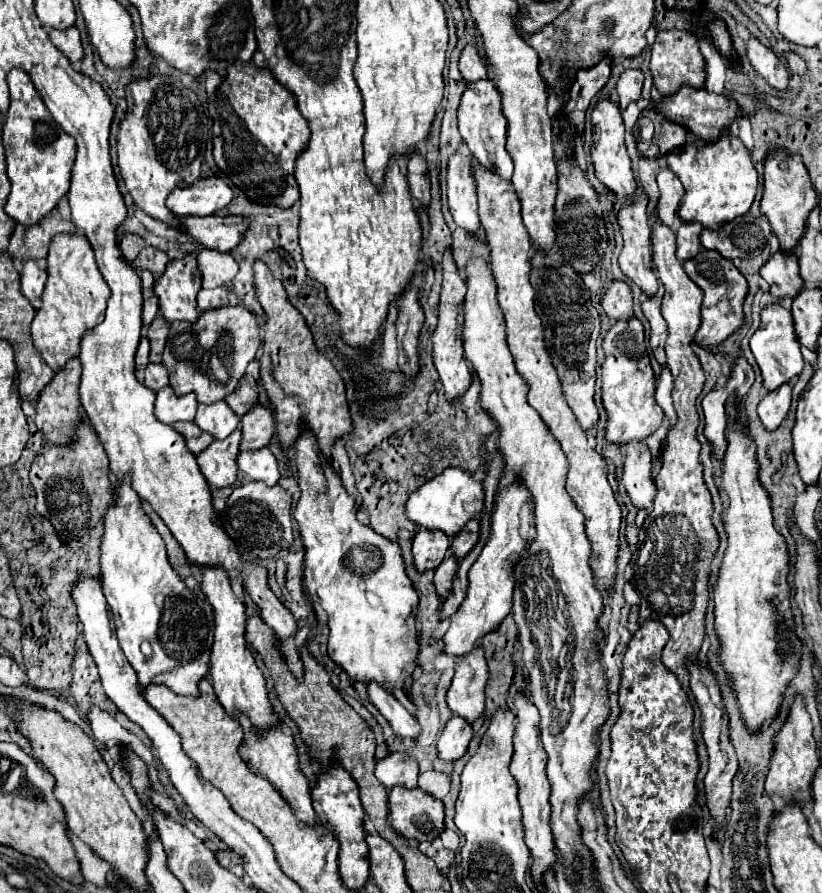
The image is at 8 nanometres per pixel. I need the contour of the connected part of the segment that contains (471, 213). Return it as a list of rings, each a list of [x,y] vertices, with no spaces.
[[[452,155],[448,161],[448,207],[458,227],[474,235],[480,229],[476,211],[476,185],[470,173],[470,157]]]

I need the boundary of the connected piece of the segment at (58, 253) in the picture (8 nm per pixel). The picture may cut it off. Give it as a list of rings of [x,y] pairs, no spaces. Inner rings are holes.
[[[80,233],[56,235],[50,243],[46,261],[48,281],[42,293],[42,307],[36,311],[32,321],[32,341],[42,359],[52,369],[60,369],[62,363],[80,353],[80,337],[84,331],[102,321],[110,291],[96,267],[90,241]]]

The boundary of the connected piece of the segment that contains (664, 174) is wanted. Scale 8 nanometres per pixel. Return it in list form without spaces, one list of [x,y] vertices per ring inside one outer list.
[[[660,169],[658,173],[658,187],[660,187],[660,201],[658,201],[658,207],[656,207],[656,213],[658,213],[658,219],[674,229],[674,219],[676,219],[676,211],[678,211],[678,205],[680,205],[680,199],[684,195],[684,189],[682,189],[682,183],[678,181],[678,177],[668,169]]]

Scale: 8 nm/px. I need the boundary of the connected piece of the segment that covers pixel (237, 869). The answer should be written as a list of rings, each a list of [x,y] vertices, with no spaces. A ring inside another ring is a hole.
[[[218,851],[218,853],[216,853],[216,857],[218,857],[220,865],[222,865],[222,867],[226,867],[228,871],[232,871],[234,875],[238,875],[238,877],[242,877],[242,875],[244,875],[242,861],[240,861],[240,857],[238,857],[234,851]]]

